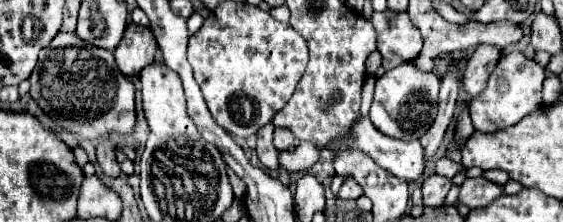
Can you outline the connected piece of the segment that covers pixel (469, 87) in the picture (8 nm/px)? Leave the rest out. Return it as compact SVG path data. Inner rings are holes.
M479 45L469 61L463 67L461 75L461 87L467 93L467 99L479 97L479 93L487 87L487 79L491 75L491 69L495 67L495 61L499 61L501 49L495 45Z

